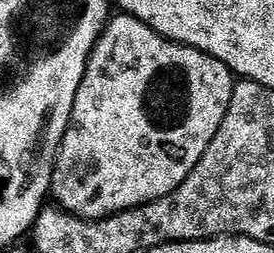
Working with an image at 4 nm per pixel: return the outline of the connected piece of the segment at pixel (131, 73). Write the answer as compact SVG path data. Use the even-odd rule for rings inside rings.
M112 16L108 20L107 26L103 28L103 34L95 44L94 51L89 55L89 63L85 67L81 87L77 87L77 99L73 103L71 112L71 126L65 131L65 135L61 139L59 154L55 156L55 170L51 176L50 192L53 201L55 197L54 204L75 217L84 217L87 221L100 221L103 217L112 217L114 213L124 213L169 195L174 189L181 187L181 183L185 183L185 179L191 174L193 167L197 167L201 155L205 155L205 147L209 147L209 143L213 143L213 135L217 135L217 131L229 111L229 103L233 99L236 84L237 78L231 69L210 57L208 53L202 53L188 45L180 45L178 41L165 39L135 17Z

